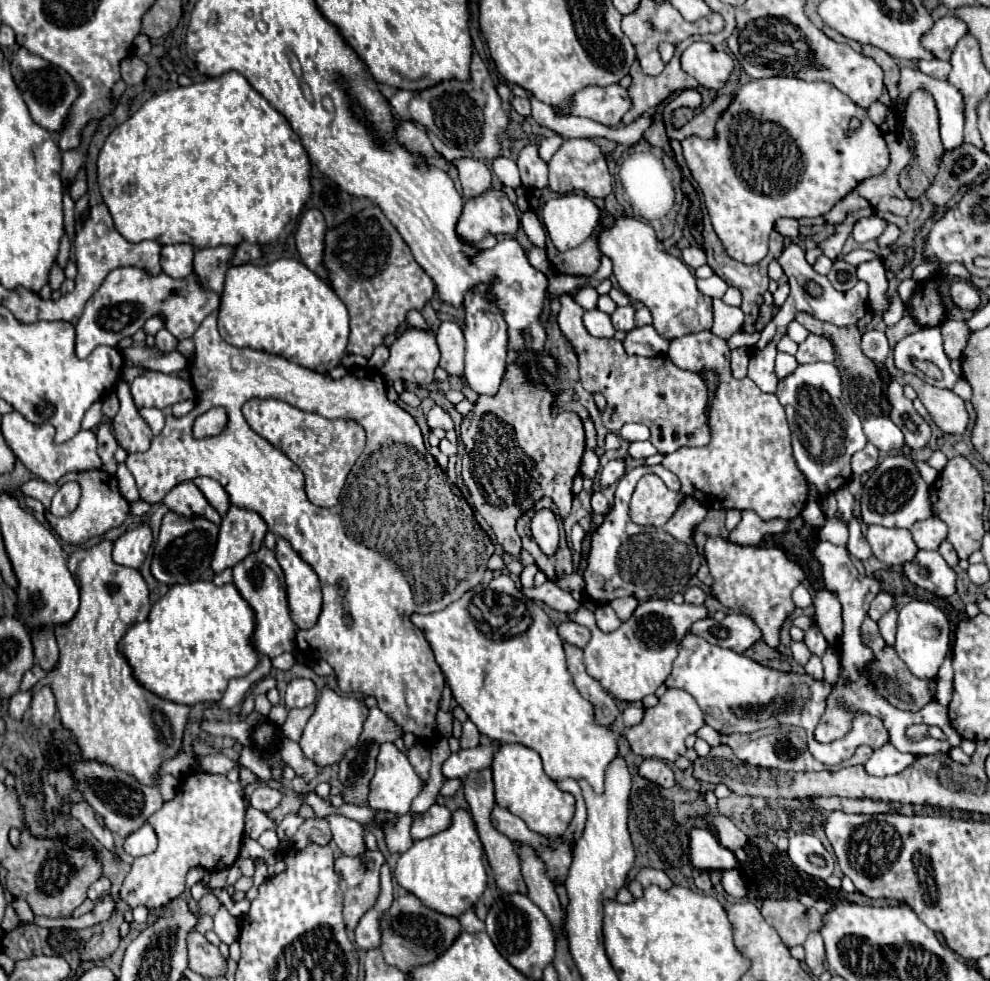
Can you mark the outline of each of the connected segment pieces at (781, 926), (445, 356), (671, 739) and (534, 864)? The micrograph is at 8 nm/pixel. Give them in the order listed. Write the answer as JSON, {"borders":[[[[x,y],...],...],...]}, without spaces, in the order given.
{"borders":[[[[766,899],[762,903],[762,915],[788,947],[802,945],[808,933],[822,927],[822,915],[814,907],[804,907],[798,899]]],[[[442,323],[436,341],[442,353],[440,367],[448,371],[448,375],[462,377],[464,373],[464,335],[456,323]]],[[[668,689],[660,697],[656,707],[646,709],[646,715],[644,715],[642,723],[634,725],[628,731],[628,741],[630,741],[630,747],[636,755],[656,757],[656,759],[674,763],[680,755],[686,753],[684,739],[688,735],[696,733],[702,725],[704,725],[702,709],[698,709],[698,703],[694,701],[694,697],[690,697],[690,693],[686,693],[684,689]]],[[[518,845],[516,853],[522,861],[522,875],[524,875],[524,881],[528,885],[528,897],[544,911],[544,915],[548,917],[548,921],[552,925],[554,935],[560,937],[564,911],[560,905],[558,893],[554,889],[554,883],[546,877],[544,863],[536,855],[536,851],[530,849],[528,845]]]]}

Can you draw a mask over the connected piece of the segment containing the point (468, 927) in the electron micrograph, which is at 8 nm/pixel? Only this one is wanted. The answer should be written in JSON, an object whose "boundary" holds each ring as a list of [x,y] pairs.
{"boundary":[[[468,907],[468,909],[458,917],[458,921],[460,921],[462,929],[468,931],[468,933],[476,933],[476,931],[482,931],[482,929],[484,929],[484,923],[476,917],[474,907]]]}

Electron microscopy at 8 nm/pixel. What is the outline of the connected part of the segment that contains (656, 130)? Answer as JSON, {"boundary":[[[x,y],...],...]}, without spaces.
{"boundary":[[[658,115],[654,125],[644,133],[644,139],[652,145],[652,147],[660,147],[660,149],[666,149],[666,153],[670,153],[670,139],[666,135],[666,129],[664,129],[664,123],[662,123],[662,117]]]}

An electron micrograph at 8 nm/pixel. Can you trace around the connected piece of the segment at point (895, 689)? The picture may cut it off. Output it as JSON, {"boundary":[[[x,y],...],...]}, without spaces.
{"boundary":[[[866,617],[862,623],[862,637],[864,637],[864,643],[874,649],[874,655],[876,655],[876,661],[868,665],[868,673],[876,689],[880,691],[880,695],[884,695],[894,707],[904,709],[904,711],[918,711],[936,699],[936,679],[914,677],[914,673],[910,673],[910,669],[900,661],[896,651],[890,645],[886,645],[886,641],[882,639],[878,631],[878,625],[870,617]]]}

